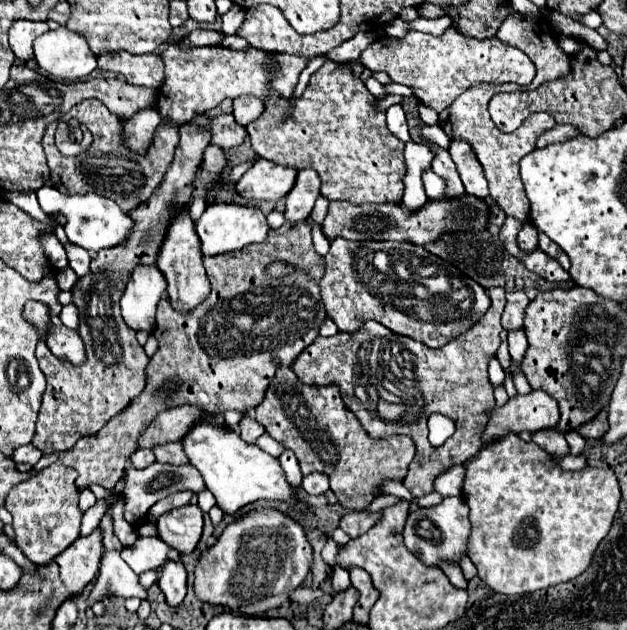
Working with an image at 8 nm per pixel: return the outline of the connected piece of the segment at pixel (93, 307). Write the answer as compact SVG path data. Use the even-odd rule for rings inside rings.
M191 123L183 125L179 133L181 141L175 149L175 157L163 177L163 183L143 205L131 211L131 217L135 221L131 239L127 239L123 245L99 251L91 261L91 275L81 277L71 289L73 303L79 307L81 323L77 331L85 341L87 363L81 367L73 367L63 361L51 361L53 355L47 349L47 345L39 343L37 347L37 359L41 363L41 371L47 377L47 389L43 393L33 445L41 449L45 455L71 449L81 437L97 433L111 417L125 409L131 403L131 399L139 395L145 387L145 365L149 357L137 343L135 331L129 325L125 325L119 299L133 267L137 263L145 265L155 263L157 251L165 239L167 225L175 209L191 201L191 183L201 163L203 149L211 143L211 127L203 129L203 125Z

